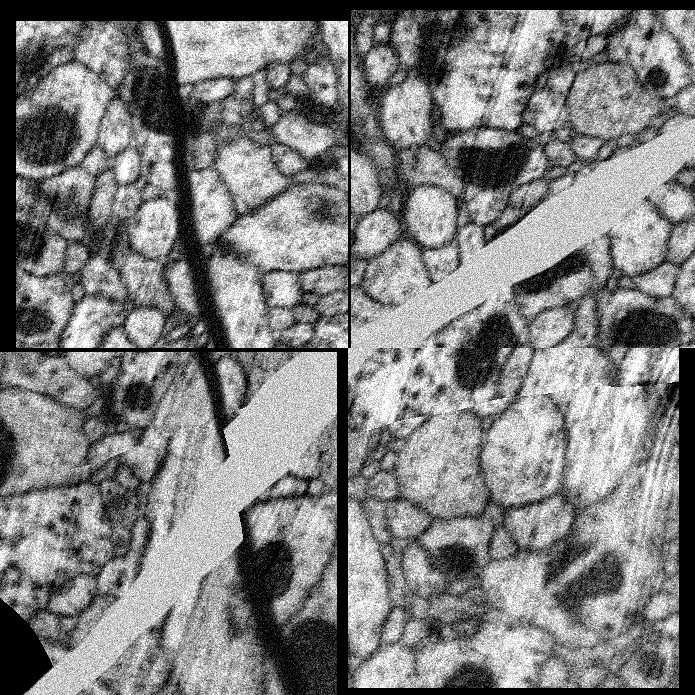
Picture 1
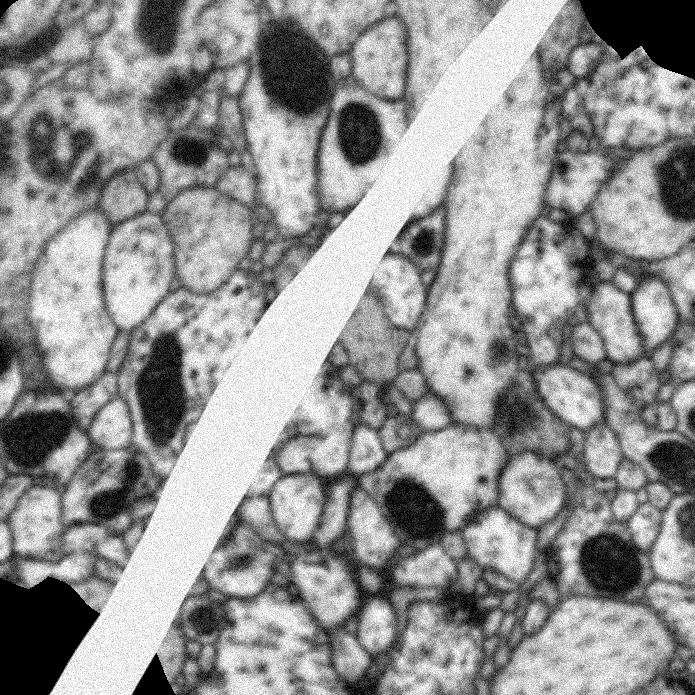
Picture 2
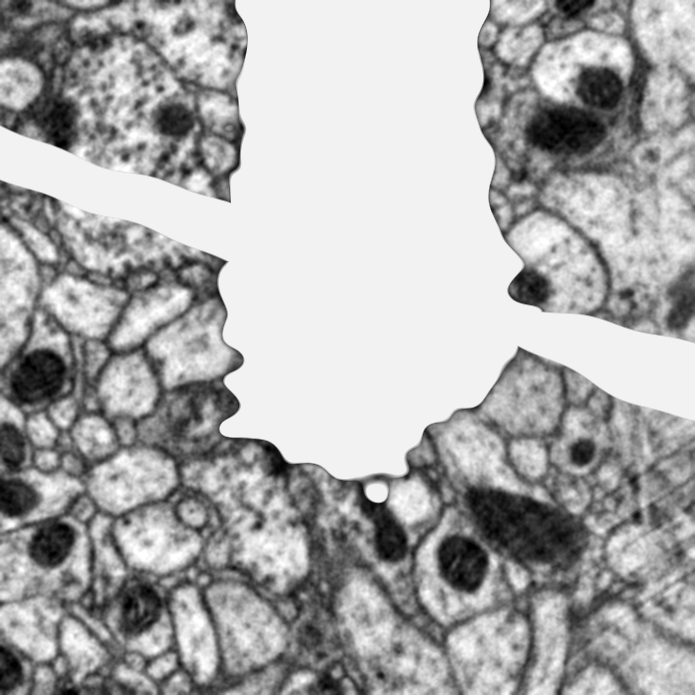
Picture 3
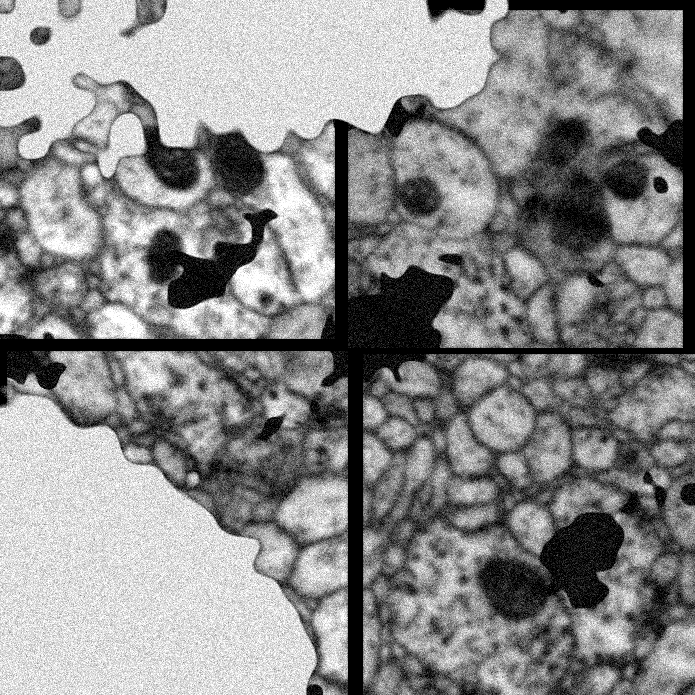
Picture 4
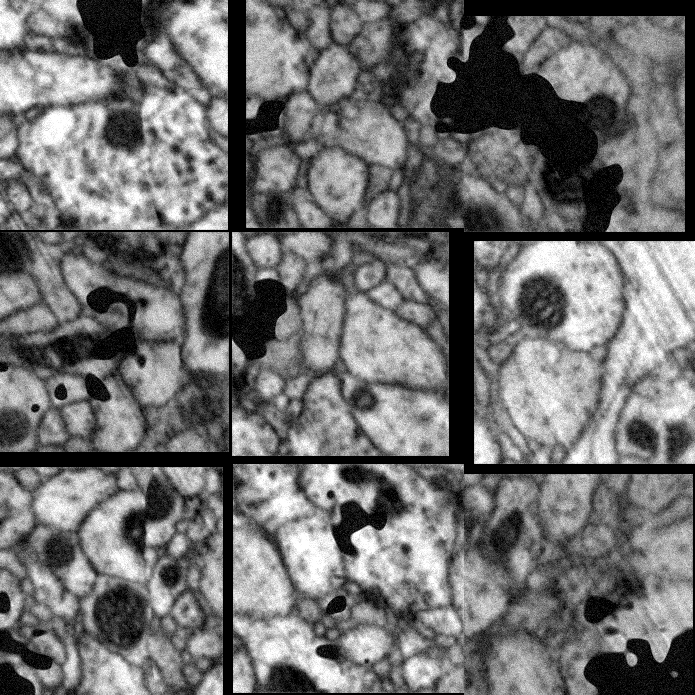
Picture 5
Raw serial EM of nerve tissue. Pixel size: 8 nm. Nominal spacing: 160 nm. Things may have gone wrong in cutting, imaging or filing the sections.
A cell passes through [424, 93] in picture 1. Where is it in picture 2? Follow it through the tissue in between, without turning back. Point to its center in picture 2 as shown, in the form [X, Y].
[328, 589]

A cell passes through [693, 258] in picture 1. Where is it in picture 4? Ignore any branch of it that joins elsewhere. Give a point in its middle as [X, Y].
[648, 265]

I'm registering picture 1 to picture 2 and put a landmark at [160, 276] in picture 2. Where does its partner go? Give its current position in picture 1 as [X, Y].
[495, 448]

